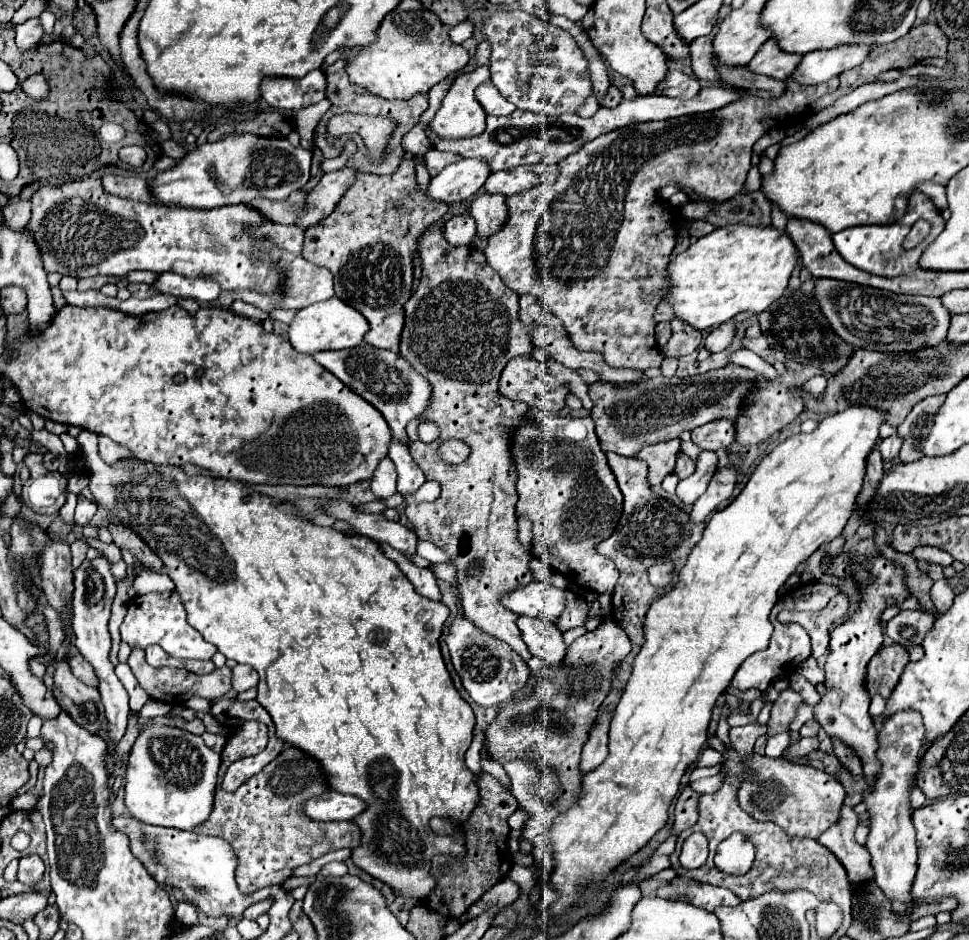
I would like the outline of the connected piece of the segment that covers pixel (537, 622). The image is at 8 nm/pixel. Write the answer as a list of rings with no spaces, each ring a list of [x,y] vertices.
[[[520,617],[518,627],[522,629],[522,639],[526,641],[532,655],[540,657],[552,669],[560,669],[566,657],[566,643],[562,641],[562,633],[554,625],[542,619]]]

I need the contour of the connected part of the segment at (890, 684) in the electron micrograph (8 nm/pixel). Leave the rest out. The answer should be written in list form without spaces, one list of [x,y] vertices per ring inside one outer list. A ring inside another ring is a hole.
[[[890,645],[882,647],[876,655],[874,661],[870,661],[868,677],[866,677],[866,687],[870,695],[880,693],[884,699],[890,697],[894,687],[898,685],[904,667],[910,663],[908,649],[902,645]]]

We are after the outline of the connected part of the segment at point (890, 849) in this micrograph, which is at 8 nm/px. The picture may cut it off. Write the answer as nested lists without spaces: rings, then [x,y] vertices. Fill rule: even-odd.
[[[904,709],[892,717],[884,717],[878,731],[878,751],[876,759],[882,763],[880,773],[870,781],[868,789],[862,793],[866,811],[870,815],[870,833],[866,839],[866,849],[872,855],[874,879],[878,887],[894,899],[898,909],[912,909],[910,885],[916,875],[916,829],[912,825],[910,791],[916,787],[916,779],[922,771],[922,753],[926,739],[926,727],[922,715],[914,709]]]

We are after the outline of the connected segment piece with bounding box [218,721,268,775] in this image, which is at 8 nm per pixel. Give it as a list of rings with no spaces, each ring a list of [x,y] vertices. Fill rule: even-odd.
[[[246,721],[228,739],[228,743],[226,743],[224,751],[222,751],[222,765],[220,765],[218,775],[224,775],[224,771],[228,769],[228,765],[232,761],[248,757],[252,753],[260,753],[260,751],[266,749],[266,745],[268,745],[268,729],[266,729],[266,725],[262,725],[258,721]]]

